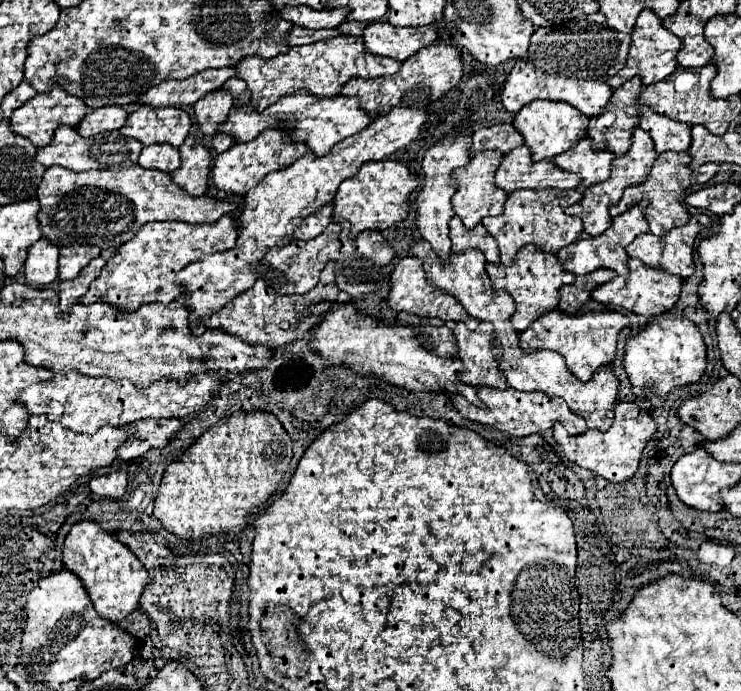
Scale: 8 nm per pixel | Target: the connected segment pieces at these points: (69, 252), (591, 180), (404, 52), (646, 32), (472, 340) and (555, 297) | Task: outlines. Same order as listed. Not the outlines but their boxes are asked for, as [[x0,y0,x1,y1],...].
[[59,244,99,280],[553,138,615,192],[363,22,437,62],[609,8,681,88],[453,322,507,388],[487,246,575,332]]

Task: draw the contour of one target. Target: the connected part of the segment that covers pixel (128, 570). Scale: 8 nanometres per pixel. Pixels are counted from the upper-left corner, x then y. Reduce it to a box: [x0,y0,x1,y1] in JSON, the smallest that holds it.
[63,520,149,622]

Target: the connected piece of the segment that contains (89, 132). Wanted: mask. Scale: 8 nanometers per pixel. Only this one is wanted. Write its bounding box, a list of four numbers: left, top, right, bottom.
[77,106,127,138]

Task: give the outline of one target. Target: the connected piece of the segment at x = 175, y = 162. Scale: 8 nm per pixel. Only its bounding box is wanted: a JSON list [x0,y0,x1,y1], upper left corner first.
[139,144,181,172]

